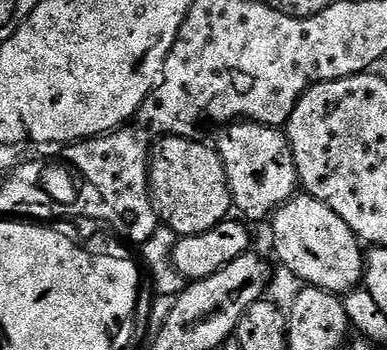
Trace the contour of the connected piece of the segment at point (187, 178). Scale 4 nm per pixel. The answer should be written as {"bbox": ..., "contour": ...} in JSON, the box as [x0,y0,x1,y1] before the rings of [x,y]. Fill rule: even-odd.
{"bbox":[150,136,232,238],"contour":[[[163,136],[161,140],[155,143],[150,153],[150,194],[154,197],[154,207],[158,209],[158,214],[163,225],[172,229],[178,238],[191,236],[192,234],[204,234],[208,230],[216,227],[221,220],[227,219],[232,212],[232,201],[230,199],[230,187],[228,178],[224,170],[224,162],[218,157],[217,147],[201,144],[201,139],[191,138],[189,136]]]}

